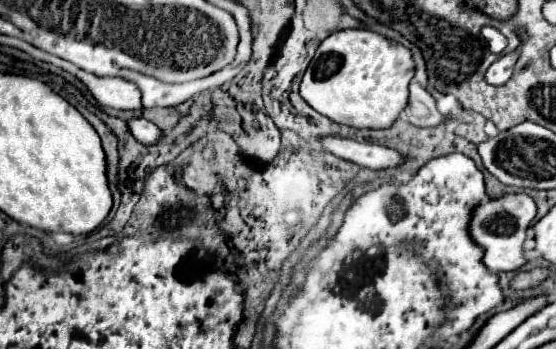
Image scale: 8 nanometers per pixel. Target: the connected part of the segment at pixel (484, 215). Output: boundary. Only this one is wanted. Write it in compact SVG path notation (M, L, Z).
M505 194L499 200L487 200L473 212L471 234L473 240L485 248L483 264L491 272L511 272L527 264L523 242L525 242L525 230L529 228L535 214L537 214L537 206L533 198L529 198L527 194Z

